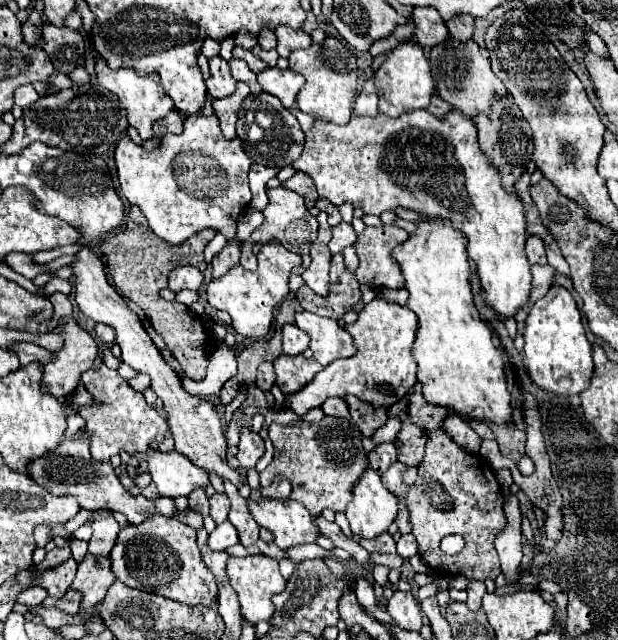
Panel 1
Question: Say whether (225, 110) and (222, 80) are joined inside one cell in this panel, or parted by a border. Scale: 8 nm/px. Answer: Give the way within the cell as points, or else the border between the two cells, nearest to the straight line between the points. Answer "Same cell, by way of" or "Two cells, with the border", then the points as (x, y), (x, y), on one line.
Two cells, with the border (214, 99), (220, 99), (231, 96), (236, 91), (237, 81)

